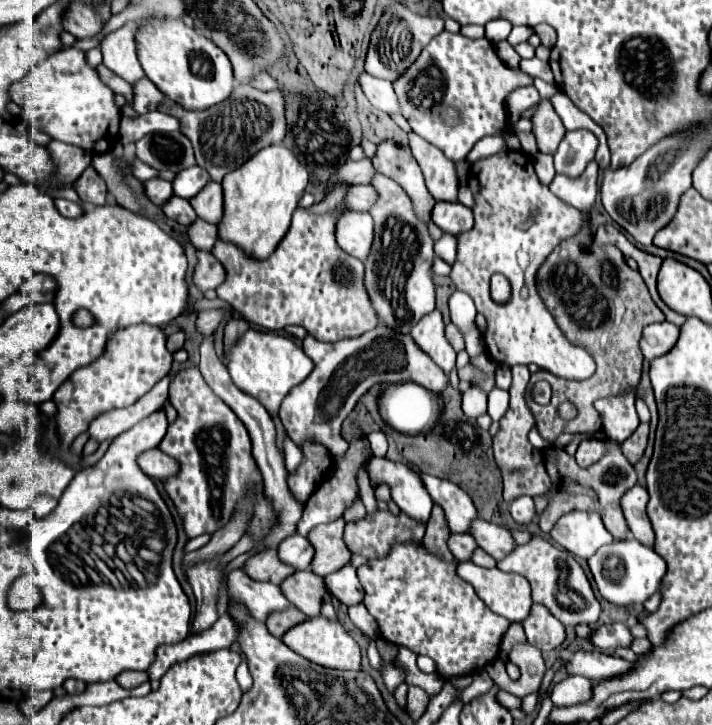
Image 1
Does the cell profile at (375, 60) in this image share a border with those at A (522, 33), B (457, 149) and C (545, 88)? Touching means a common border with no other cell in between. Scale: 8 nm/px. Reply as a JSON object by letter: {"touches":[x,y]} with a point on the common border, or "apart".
{"A":"apart","B":{"touches":[427,44]},"C":"apart"}

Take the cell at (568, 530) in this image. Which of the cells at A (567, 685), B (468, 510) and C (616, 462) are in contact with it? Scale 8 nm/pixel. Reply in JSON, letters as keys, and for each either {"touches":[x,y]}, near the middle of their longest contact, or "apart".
{"A":"apart","B":"apart","C":{"touches":[605,525]}}

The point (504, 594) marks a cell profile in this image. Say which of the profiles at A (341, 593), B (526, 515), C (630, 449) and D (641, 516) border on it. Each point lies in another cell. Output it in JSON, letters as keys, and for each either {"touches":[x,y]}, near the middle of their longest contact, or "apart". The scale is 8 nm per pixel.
{"A":"apart","B":"apart","C":"apart","D":"apart"}

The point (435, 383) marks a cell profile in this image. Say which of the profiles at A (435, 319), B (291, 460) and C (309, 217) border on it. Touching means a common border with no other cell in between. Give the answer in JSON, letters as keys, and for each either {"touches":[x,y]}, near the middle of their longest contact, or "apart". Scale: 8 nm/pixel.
{"A":{"touches":[428,354]},"B":{"touches":[293,441]},"C":{"touches":[341,339]}}

